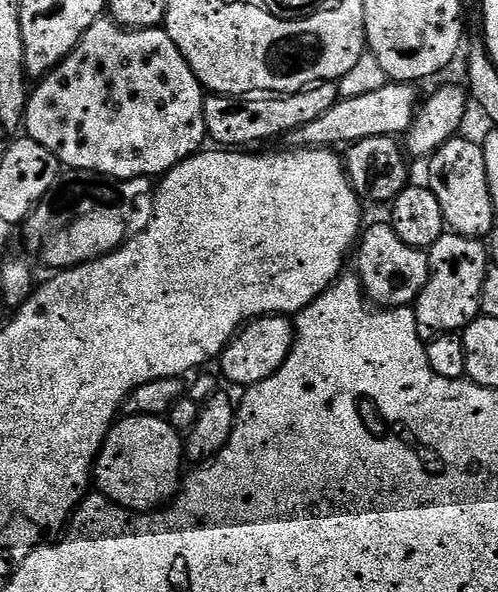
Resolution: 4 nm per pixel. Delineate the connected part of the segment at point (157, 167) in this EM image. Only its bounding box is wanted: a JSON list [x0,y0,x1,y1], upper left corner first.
[25,17,208,181]

